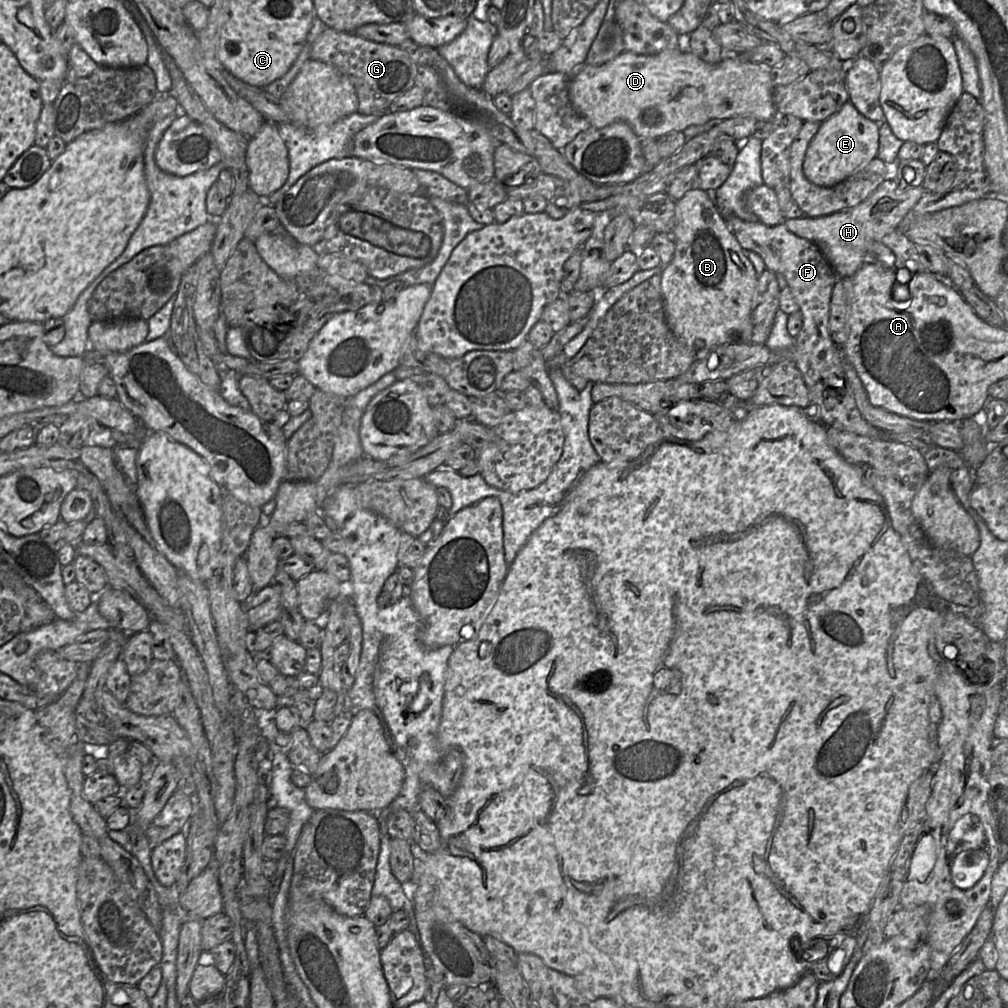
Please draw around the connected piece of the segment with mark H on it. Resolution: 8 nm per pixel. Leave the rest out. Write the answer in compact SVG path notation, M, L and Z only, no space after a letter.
M890 176L864 202L853 209L819 218L802 217L783 223L792 234L806 239L820 249L838 279L849 278L868 259L869 244L897 230L900 222L926 193L922 186L901 188Z

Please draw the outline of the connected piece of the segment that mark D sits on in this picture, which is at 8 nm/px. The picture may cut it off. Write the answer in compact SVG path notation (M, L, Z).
M687 35L679 36L679 42L680 44L682 43L684 48L681 47L680 49L664 50L658 54L653 55L641 55L631 52L623 52L616 58L602 66L590 66L585 64L581 65L573 74L570 75L571 79L569 83L569 97L572 105L579 114L584 116L590 122L593 128L601 129L612 124L613 122L623 121L631 126L635 134L642 141L646 139L658 139L670 132L683 132L689 126L702 125L710 120L726 120L737 116L751 115L763 124L772 121L778 117L775 106L773 104L774 87L771 80L772 68L765 64L742 62L739 61L736 56L727 56L726 54L722 61L720 61L719 63L710 64L701 60L690 51L689 38Z

